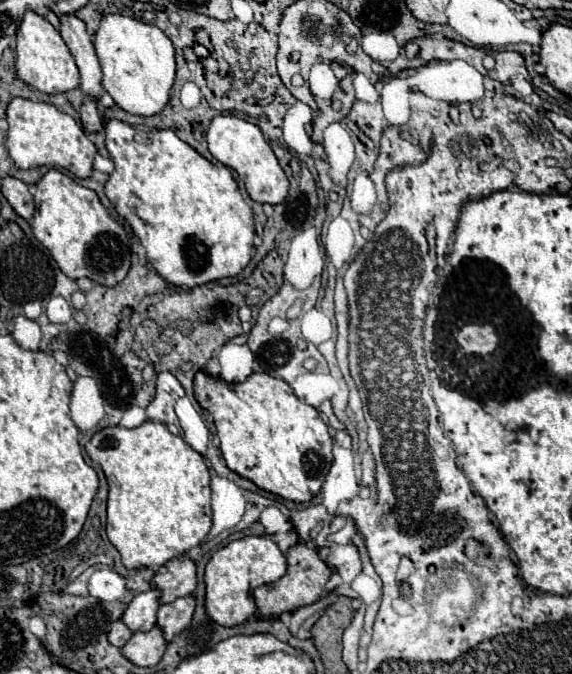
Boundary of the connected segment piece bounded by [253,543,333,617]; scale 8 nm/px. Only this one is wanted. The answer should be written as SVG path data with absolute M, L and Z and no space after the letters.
M297 543L295 547L291 547L287 551L287 573L271 583L271 585L263 585L263 587L257 587L253 591L253 597L255 597L255 605L257 605L257 611L263 615L263 617L271 617L271 615L281 615L285 611L293 613L297 611L299 607L305 607L305 605L311 605L315 601L321 599L323 595L323 589L325 589L325 583L329 581L331 577L331 569L325 565L325 561L319 559L317 555L317 549L305 545L305 543Z

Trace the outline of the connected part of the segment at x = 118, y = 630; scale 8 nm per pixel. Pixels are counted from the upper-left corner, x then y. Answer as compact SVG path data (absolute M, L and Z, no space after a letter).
M121 621L111 623L111 629L109 629L109 633L107 633L107 641L109 641L111 645L123 647L129 637L131 637L131 631L129 631Z

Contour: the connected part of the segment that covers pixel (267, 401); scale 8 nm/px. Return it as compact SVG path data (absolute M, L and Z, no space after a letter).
M199 371L195 397L213 417L223 459L231 471L293 503L309 503L319 493L333 463L333 437L319 411L297 399L283 379L253 373L247 381L229 385Z

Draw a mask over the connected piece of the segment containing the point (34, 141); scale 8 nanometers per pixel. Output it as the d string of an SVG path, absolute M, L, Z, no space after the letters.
M15 97L7 107L7 123L9 155L19 169L35 169L47 165L67 169L79 179L87 179L91 175L97 147L87 139L87 135L71 115L61 113L49 103Z

